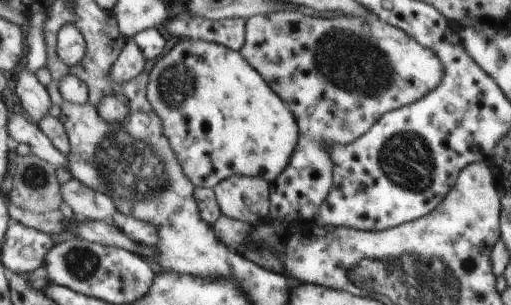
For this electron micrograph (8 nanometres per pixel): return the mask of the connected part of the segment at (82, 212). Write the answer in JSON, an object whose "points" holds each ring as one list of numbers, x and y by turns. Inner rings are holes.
{"points":[[72,178,61,185,64,205,69,206,77,218,101,220,111,224,117,213,114,200,103,192,87,187,78,179]]}

